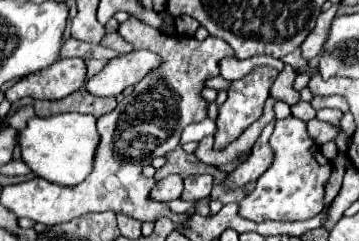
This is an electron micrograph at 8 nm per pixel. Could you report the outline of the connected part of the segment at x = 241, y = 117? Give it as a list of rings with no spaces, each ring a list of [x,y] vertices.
[[[259,66],[259,68],[251,70],[245,78],[231,82],[231,86],[229,86],[229,96],[227,96],[227,100],[219,106],[219,114],[217,114],[217,120],[215,120],[215,124],[217,124],[217,130],[215,130],[215,136],[213,136],[213,138],[215,138],[215,144],[213,144],[215,150],[227,148],[233,140],[237,140],[237,138],[245,132],[247,126],[251,126],[251,124],[261,116],[263,104],[265,104],[265,100],[269,98],[269,88],[271,88],[271,84],[275,82],[277,74],[279,74],[279,72],[277,72],[275,68]]]

